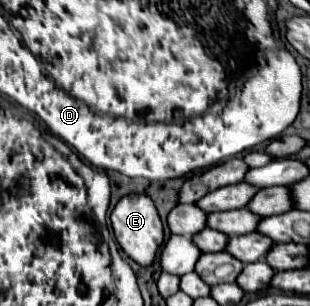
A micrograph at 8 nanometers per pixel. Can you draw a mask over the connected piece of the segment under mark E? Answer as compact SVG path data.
M126 195L118 201L118 205L112 211L112 229L116 235L116 241L120 243L122 251L136 261L142 267L150 267L156 261L158 249L164 243L164 227L158 217L158 211L148 195Z

